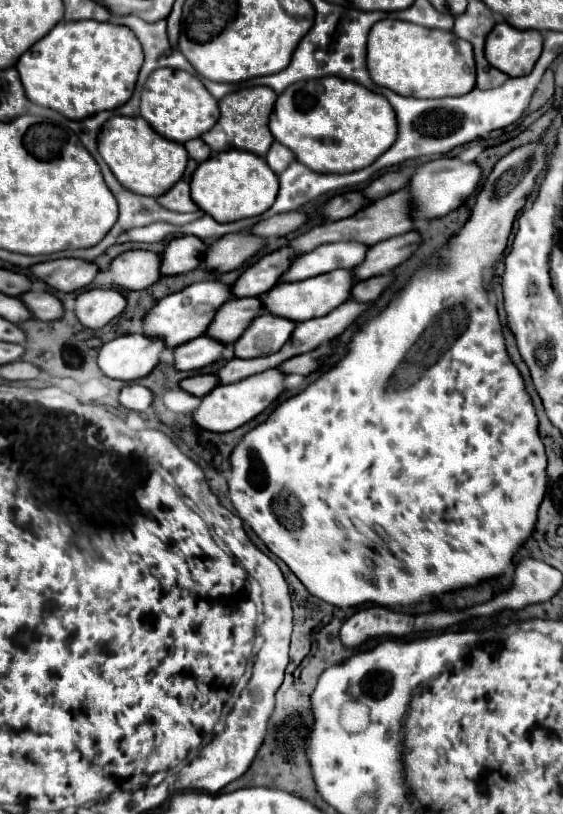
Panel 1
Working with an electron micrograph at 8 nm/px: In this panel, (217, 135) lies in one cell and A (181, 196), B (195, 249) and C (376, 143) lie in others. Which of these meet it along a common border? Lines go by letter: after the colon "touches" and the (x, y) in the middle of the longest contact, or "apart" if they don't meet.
A: apart
B: apart
C: touches (269, 119)

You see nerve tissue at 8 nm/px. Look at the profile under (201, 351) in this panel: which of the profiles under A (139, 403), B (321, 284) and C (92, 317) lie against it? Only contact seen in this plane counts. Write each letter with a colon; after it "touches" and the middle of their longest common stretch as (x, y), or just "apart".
A: apart
B: apart
C: apart

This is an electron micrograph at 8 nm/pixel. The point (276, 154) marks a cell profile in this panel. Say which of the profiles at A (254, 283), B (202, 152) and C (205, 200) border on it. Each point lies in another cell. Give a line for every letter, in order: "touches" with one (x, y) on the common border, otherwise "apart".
A: apart
B: apart
C: touches (270, 166)

